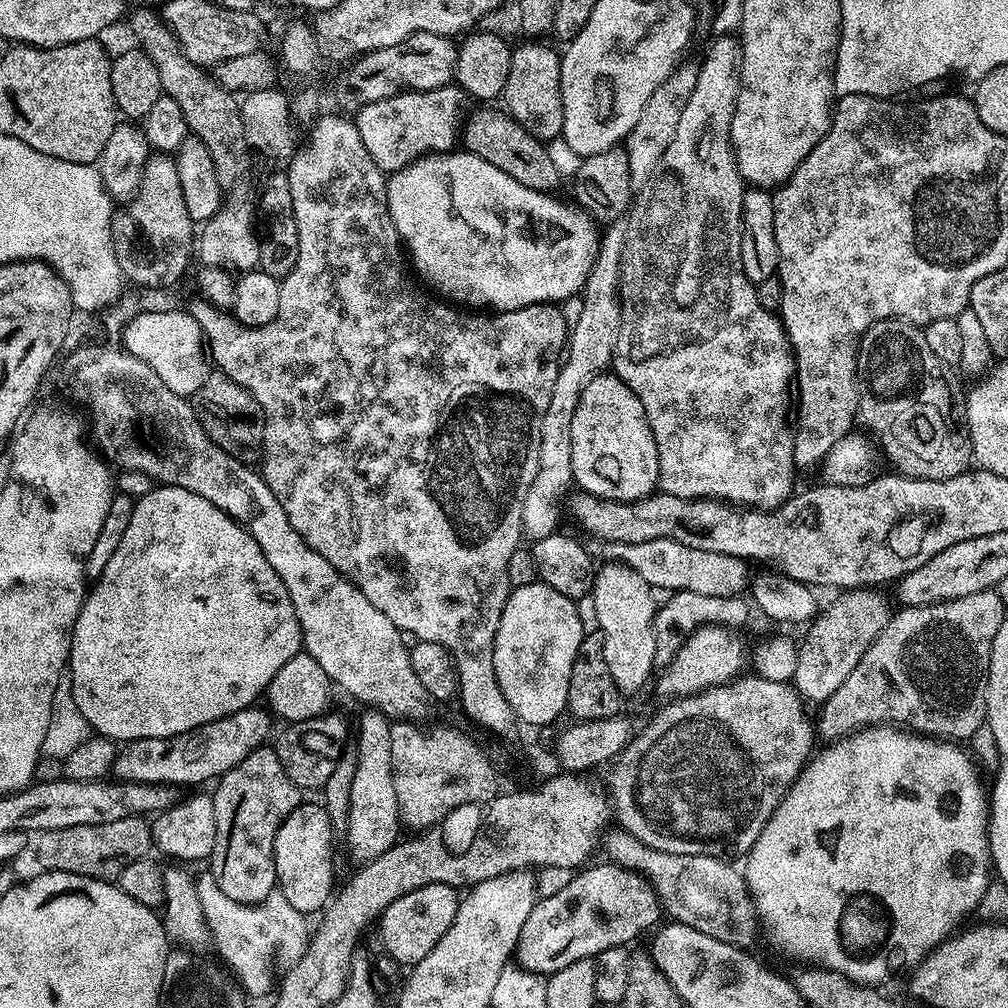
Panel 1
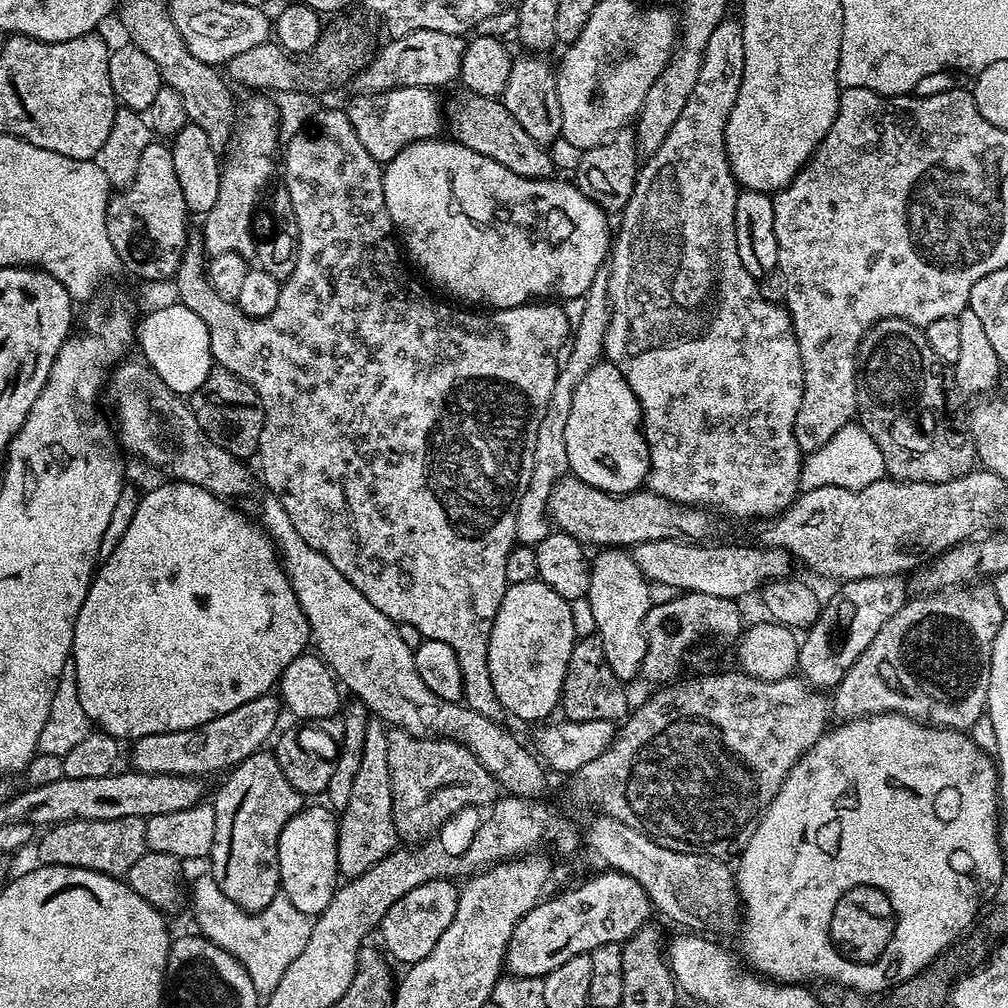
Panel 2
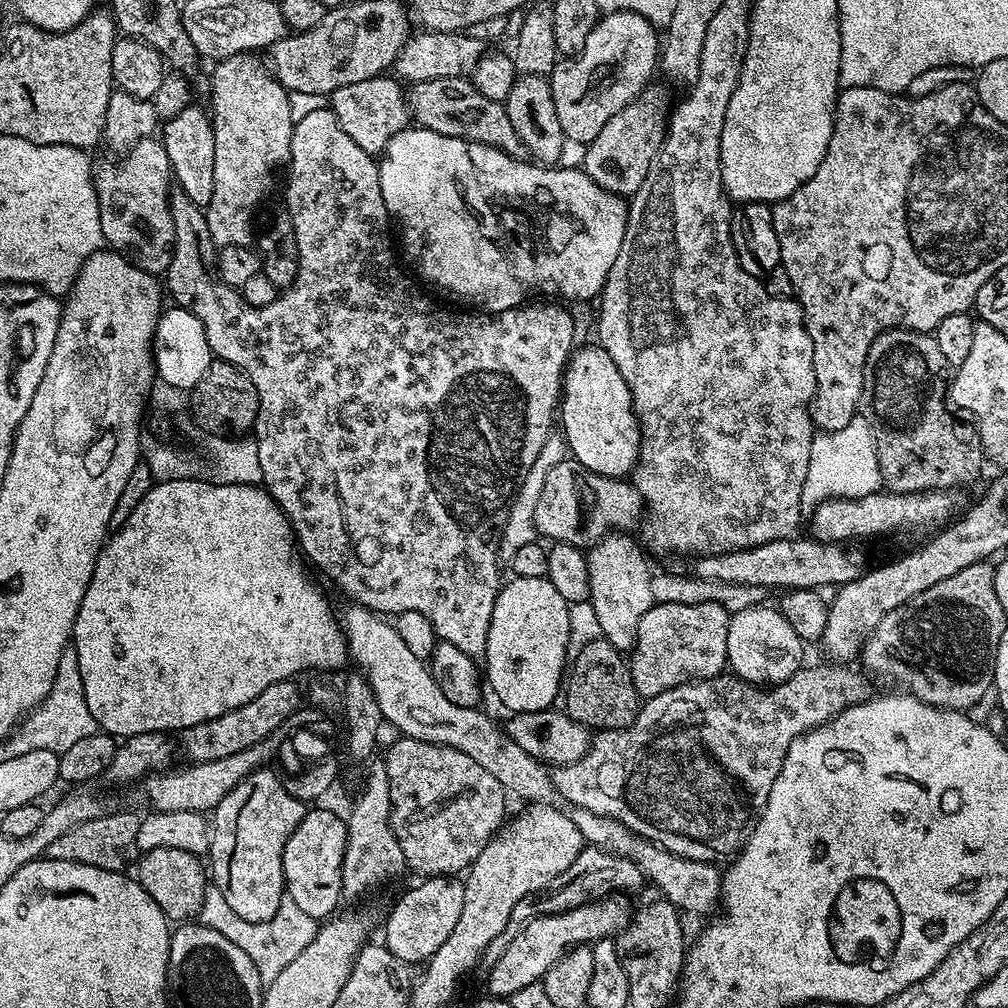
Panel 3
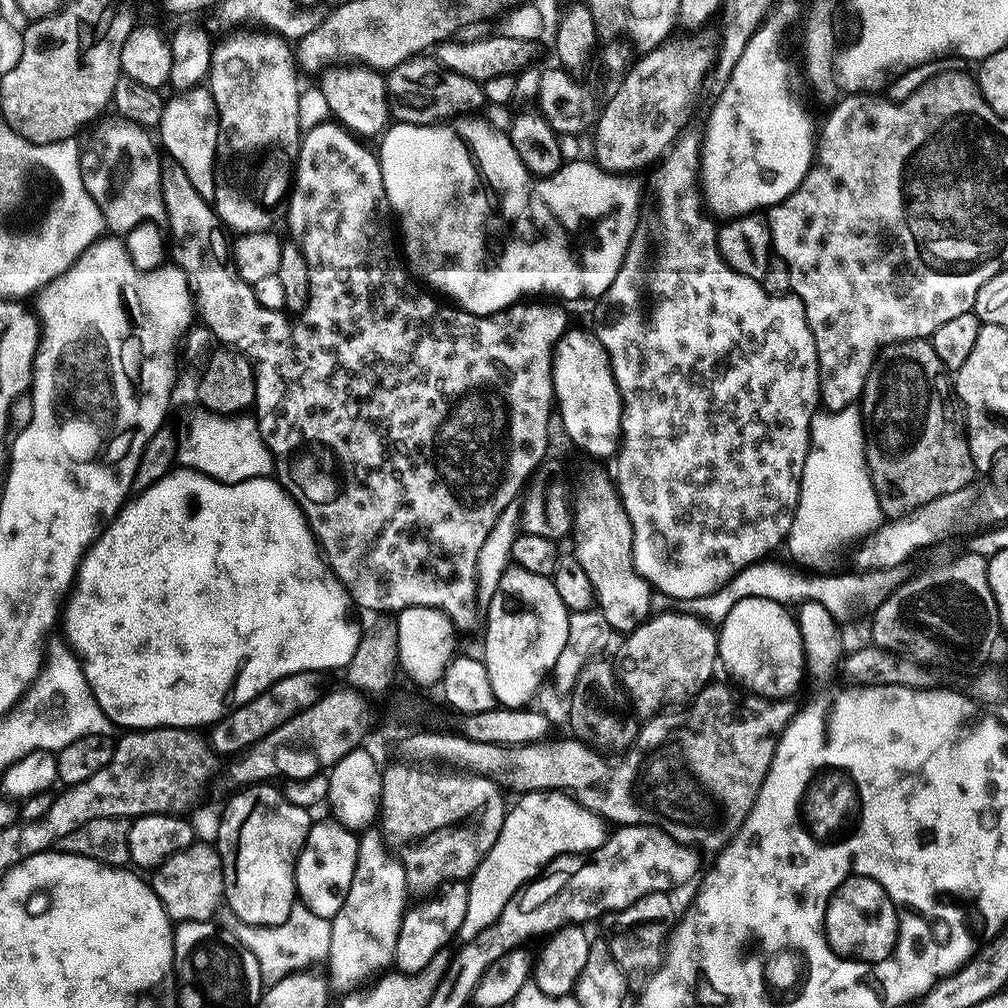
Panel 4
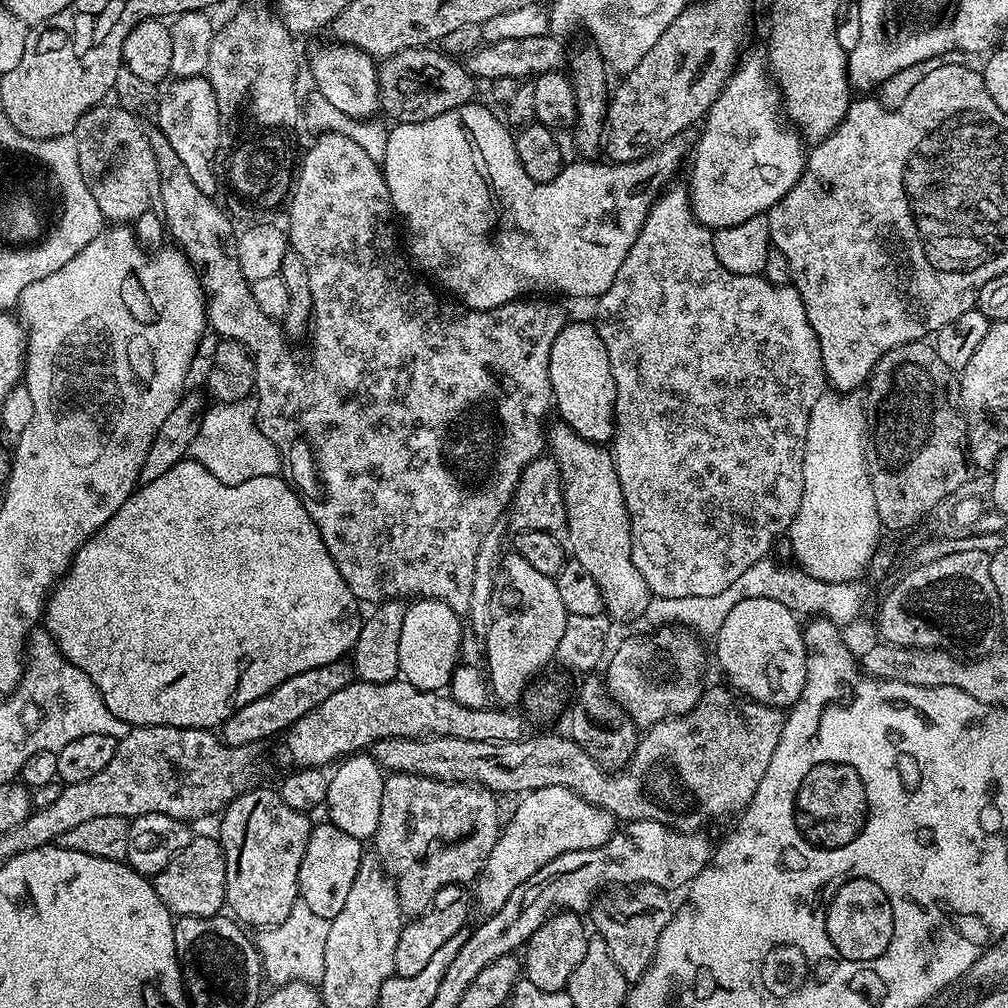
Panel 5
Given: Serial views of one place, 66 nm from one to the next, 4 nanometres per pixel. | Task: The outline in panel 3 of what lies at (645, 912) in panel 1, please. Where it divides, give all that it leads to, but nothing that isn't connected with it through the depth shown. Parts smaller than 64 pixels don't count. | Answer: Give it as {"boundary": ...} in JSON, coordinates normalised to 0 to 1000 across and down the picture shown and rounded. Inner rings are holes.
{"boundary":[[[604,887],[593,893],[566,901],[561,905],[532,907],[514,923],[514,927],[498,942],[498,950],[483,961],[483,987],[507,990],[514,982],[534,976],[563,944],[576,938],[586,938],[593,933],[610,930],[627,913],[629,897],[619,887]]]}

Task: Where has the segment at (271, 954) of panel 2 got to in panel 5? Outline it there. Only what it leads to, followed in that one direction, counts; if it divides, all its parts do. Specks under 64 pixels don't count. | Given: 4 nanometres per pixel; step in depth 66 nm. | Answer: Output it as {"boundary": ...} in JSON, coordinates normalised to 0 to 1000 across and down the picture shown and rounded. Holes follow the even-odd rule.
{"boundary":[[[295,892],[288,907],[279,917],[261,922],[253,930],[252,936],[258,945],[258,958],[267,977],[277,978],[296,974],[313,977],[321,969],[321,951],[323,950],[323,927],[327,927],[327,915],[312,907],[304,895]]]}

